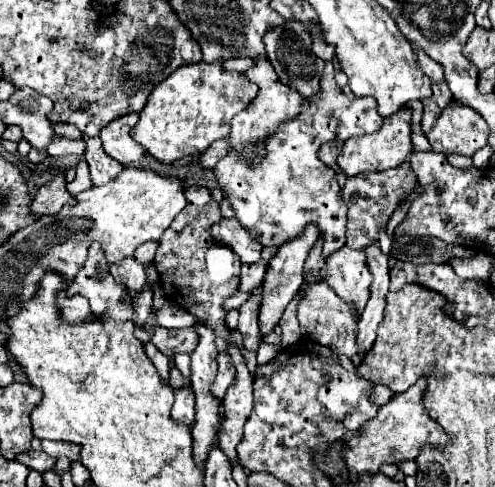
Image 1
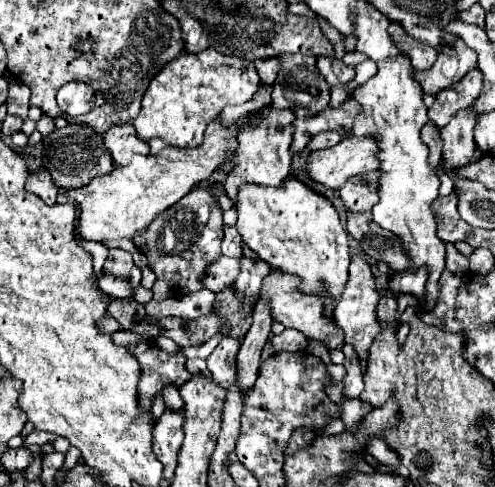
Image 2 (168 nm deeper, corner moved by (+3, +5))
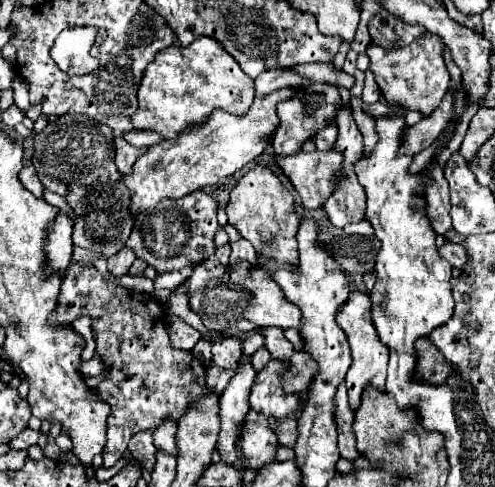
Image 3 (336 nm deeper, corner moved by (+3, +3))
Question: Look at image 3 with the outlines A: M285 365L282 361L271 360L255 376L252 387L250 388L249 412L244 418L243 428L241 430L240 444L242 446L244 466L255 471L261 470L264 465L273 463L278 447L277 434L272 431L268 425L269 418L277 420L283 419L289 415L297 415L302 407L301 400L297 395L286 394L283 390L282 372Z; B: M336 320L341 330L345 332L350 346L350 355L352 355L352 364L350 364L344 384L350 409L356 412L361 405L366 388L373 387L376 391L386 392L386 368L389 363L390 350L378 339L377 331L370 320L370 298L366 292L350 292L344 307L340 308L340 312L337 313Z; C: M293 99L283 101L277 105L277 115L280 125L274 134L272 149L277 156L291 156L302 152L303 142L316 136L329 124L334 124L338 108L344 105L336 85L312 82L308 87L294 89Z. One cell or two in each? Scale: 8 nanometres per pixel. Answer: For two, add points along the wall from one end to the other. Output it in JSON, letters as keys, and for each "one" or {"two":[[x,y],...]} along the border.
{"A":"one","B":"one","C":"one"}

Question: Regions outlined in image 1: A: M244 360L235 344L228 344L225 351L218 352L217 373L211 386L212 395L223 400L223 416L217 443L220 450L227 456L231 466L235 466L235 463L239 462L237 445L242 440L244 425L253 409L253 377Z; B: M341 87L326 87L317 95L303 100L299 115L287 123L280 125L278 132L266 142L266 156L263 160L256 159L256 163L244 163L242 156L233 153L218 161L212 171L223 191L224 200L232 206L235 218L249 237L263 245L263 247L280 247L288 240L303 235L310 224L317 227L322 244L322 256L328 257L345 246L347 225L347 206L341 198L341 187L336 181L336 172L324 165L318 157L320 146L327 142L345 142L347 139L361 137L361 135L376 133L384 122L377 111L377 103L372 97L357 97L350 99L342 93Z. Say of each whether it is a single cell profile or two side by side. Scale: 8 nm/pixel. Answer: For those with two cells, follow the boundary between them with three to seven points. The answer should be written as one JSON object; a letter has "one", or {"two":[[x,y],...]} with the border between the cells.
{"A":{"two":[[225,349],[233,364],[234,375],[223,394],[223,399]]},"B":"one"}

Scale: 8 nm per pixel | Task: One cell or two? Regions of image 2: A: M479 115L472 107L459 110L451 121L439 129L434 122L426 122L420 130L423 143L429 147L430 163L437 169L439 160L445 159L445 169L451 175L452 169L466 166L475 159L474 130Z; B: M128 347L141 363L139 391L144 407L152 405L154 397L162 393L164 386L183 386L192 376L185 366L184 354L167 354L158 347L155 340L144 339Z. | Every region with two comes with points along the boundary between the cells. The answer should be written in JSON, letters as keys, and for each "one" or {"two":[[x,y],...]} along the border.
{"A":{"two":[[439,129],[442,141],[442,156]]},"B":"one"}

